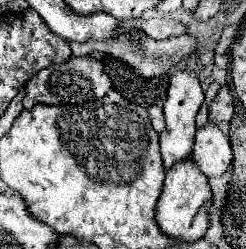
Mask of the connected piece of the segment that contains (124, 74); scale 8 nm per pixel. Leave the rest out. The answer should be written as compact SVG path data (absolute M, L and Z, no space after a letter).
M105 58L105 72L113 82L113 88L127 100L141 104L145 108L153 106L159 98L165 98L169 76L157 76L157 78L143 78L139 76L131 66L127 66L121 60Z

